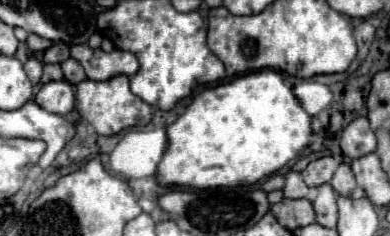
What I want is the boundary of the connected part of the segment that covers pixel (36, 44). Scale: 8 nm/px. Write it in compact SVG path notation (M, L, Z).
M29 35L29 39L27 39L27 45L29 45L29 49L31 49L33 53L43 53L45 49L49 49L49 47L53 45L53 41L41 39L41 37L37 37L37 35Z

